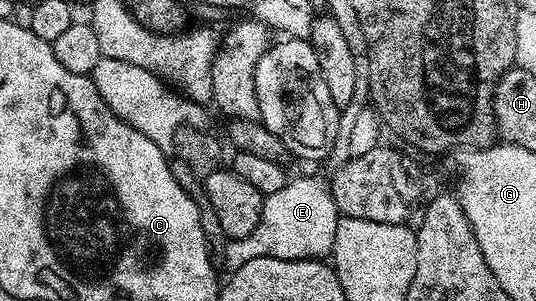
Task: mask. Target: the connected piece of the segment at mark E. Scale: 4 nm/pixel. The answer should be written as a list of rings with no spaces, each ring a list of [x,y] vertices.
[[[299,176],[288,179],[281,190],[263,197],[261,222],[245,238],[227,240],[221,249],[227,270],[245,266],[253,258],[282,260],[323,260],[331,256],[340,214],[331,197],[331,186],[319,176]]]

